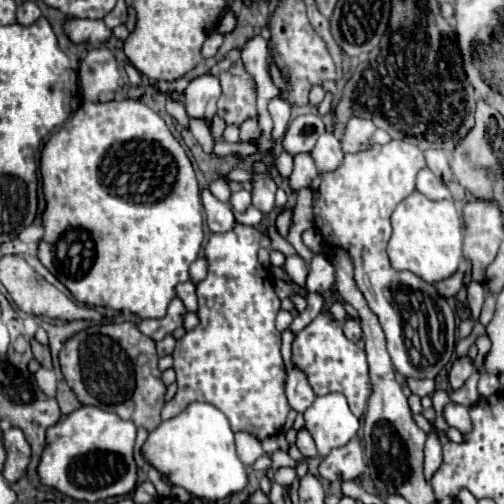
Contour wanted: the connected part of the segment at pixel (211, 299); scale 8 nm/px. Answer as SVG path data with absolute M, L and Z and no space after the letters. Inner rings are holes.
M236 223L226 233L214 233L206 247L204 257L208 261L208 275L196 285L198 295L198 325L186 331L174 347L174 371L178 391L172 401L164 403L162 419L172 419L182 413L192 401L204 401L218 407L230 421L232 431L244 431L258 441L272 437L282 431L290 405L284 395L286 369L280 355L280 331L274 325L276 313L280 309L280 299L274 293L274 279L268 269L264 269L256 253L260 249L262 233L256 227Z

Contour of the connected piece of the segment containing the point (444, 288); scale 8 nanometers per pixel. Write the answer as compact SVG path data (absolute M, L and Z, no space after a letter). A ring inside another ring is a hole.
M456 271L456 275L440 281L440 283L436 285L436 289L438 289L438 293L444 295L444 297L454 297L454 295L458 293L458 289L462 287L462 279L464 279L464 273L462 273L462 271Z

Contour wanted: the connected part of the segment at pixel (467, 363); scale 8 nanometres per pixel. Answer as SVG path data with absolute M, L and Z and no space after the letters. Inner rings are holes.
M464 355L464 357L456 359L456 361L452 363L452 369L450 369L450 373L448 373L452 389L458 389L458 387L462 387L462 385L464 385L464 381L470 377L472 369L474 369L474 367L472 367L472 359L470 359L468 355Z

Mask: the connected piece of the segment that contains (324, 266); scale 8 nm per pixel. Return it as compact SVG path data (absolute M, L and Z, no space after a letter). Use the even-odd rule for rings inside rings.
M316 255L310 263L310 271L308 271L308 279L306 279L306 289L310 293L326 293L336 279L336 269L334 265L324 259L322 255Z

